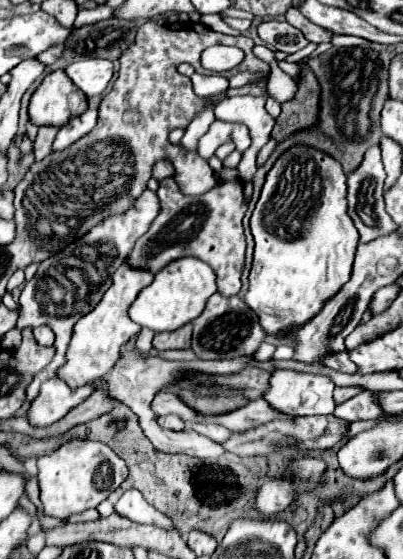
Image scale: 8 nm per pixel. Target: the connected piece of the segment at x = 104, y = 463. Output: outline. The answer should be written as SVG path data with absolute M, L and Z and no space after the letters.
M71 439L57 451L39 457L37 467L43 509L47 515L61 519L97 507L127 479L125 461L111 447L85 439Z

